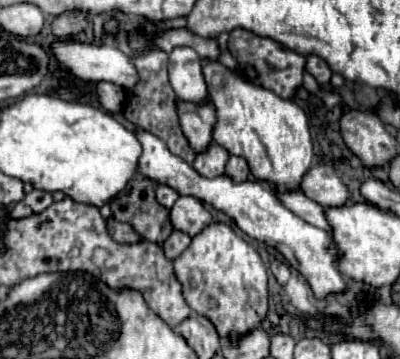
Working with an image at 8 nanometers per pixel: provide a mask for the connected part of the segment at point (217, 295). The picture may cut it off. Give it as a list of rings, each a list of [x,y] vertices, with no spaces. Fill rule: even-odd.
[[[212,223],[204,227],[198,235],[192,237],[192,243],[174,259],[174,273],[178,281],[184,287],[184,297],[190,303],[190,307],[198,315],[206,315],[218,329],[222,343],[228,343],[228,339],[236,335],[244,335],[246,331],[252,331],[254,327],[260,327],[260,321],[264,319],[268,311],[268,279],[266,279],[266,267],[254,247],[250,247],[242,237],[238,237],[232,227],[226,223]]]

